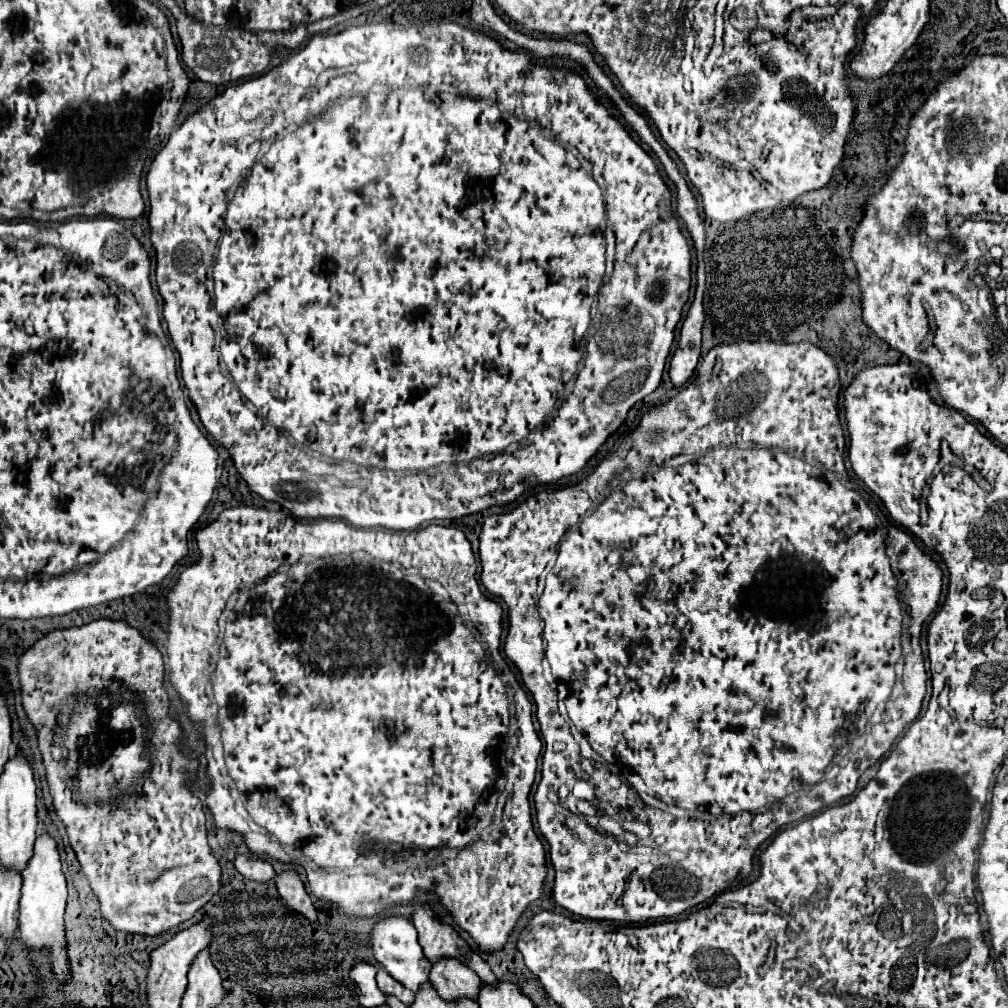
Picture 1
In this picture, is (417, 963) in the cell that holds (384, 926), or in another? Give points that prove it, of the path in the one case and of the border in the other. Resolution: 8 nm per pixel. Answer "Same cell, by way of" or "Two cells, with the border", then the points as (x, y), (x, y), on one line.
Same cell, by way of (394, 950)

